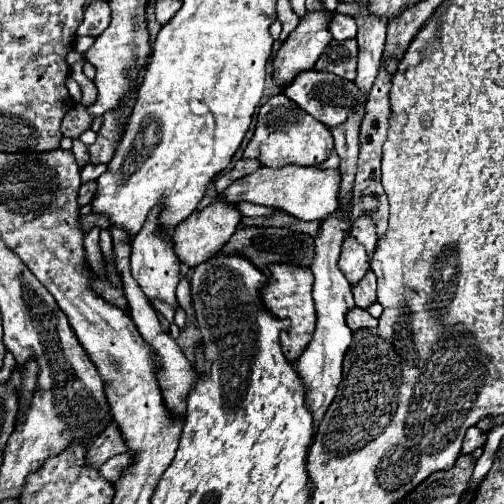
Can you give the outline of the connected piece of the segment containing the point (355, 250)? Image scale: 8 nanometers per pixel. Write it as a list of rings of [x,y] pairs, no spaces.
[[[353,236],[345,238],[345,244],[341,246],[341,256],[337,260],[337,266],[341,266],[341,272],[345,274],[345,278],[349,280],[351,286],[357,284],[365,276],[365,272],[369,270],[365,248],[361,244],[357,244],[357,240]]]

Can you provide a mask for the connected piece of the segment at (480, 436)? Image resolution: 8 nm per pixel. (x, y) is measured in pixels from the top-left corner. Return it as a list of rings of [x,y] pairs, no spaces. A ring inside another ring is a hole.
[[[469,428],[467,434],[465,434],[465,440],[463,440],[463,454],[471,454],[475,448],[481,448],[485,444],[487,436],[479,430],[479,428]]]

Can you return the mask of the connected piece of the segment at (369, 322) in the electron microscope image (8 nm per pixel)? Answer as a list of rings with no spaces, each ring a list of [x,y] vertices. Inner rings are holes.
[[[351,308],[351,312],[347,314],[347,326],[351,330],[359,330],[359,328],[377,328],[377,320],[361,308]]]

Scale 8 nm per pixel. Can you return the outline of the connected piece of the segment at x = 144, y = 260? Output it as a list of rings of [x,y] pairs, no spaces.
[[[153,210],[147,218],[147,222],[143,224],[143,228],[139,230],[139,234],[133,238],[131,244],[131,276],[133,280],[141,286],[143,294],[147,296],[147,300],[161,300],[171,304],[177,310],[177,298],[175,298],[175,288],[179,282],[179,258],[173,252],[173,244],[167,236],[161,234],[159,226],[157,226],[157,210]]]

